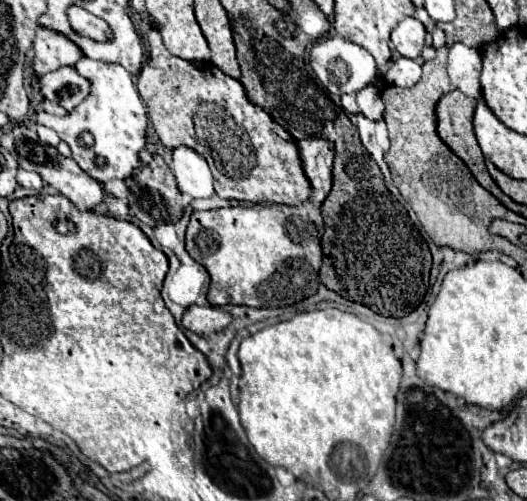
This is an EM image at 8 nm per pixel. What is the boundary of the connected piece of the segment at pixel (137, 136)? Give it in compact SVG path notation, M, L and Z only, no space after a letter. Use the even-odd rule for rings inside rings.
M87 57L79 59L73 69L89 79L91 93L63 117L39 111L37 123L57 131L61 141L71 147L71 155L77 165L93 179L105 183L111 179L131 177L143 165L139 151L143 151L147 145L145 105L139 99L131 75L125 73L121 65L105 65L99 61L89 61ZM87 135L91 135L91 141L87 141Z

